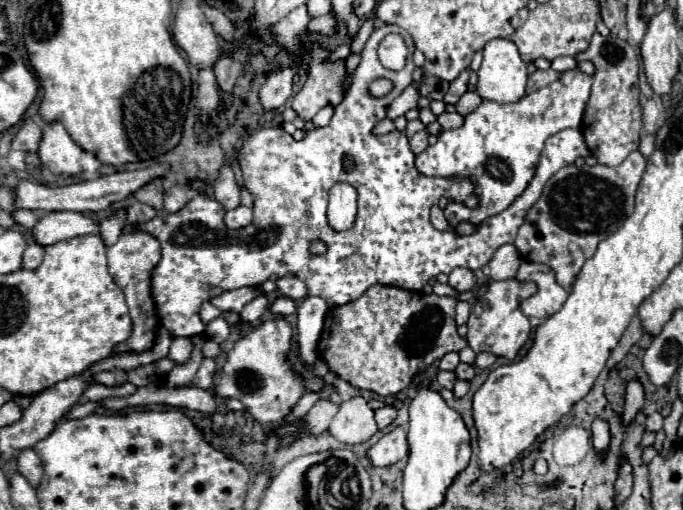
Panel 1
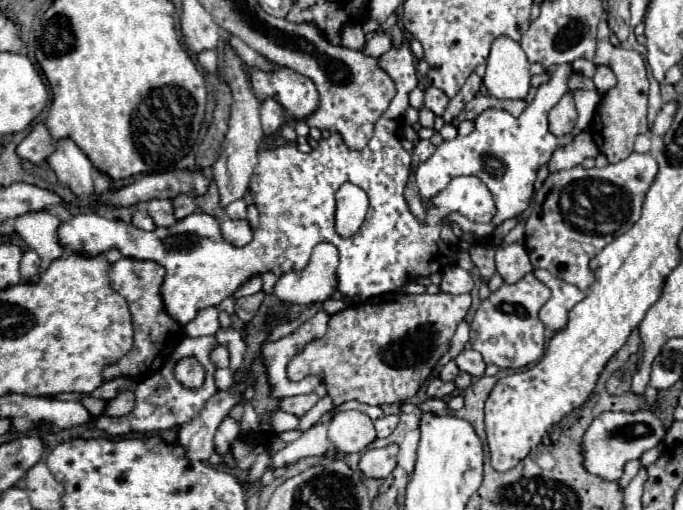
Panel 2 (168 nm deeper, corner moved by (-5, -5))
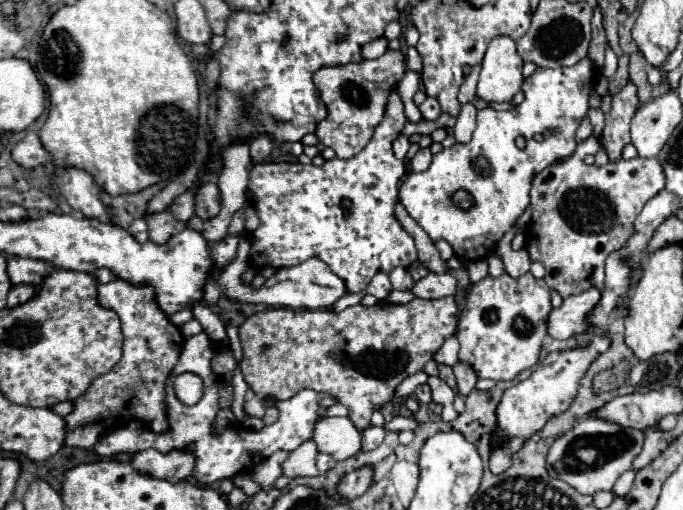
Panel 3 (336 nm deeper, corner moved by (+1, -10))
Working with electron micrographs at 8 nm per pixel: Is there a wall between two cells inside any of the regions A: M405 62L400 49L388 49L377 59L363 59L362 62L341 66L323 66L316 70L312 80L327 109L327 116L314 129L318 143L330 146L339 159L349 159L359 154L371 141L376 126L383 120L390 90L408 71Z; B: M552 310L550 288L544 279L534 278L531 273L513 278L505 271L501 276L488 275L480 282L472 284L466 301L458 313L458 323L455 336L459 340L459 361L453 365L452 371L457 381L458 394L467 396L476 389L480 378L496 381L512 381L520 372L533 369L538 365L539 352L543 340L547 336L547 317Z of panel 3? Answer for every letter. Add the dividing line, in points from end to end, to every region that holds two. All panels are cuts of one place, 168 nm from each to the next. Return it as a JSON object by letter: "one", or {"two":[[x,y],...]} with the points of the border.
{"A":"one","B":{"two":[[459,361],[464,361],[476,373],[478,378]]}}

